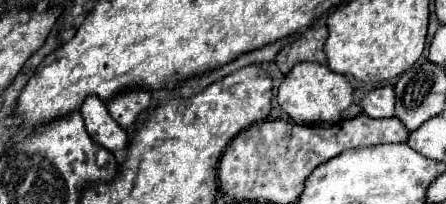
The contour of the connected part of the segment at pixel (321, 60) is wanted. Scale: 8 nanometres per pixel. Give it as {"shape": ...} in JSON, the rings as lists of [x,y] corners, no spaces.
{"shape":[[[316,24],[316,26],[310,26],[306,32],[302,32],[296,40],[284,44],[274,58],[280,72],[288,74],[298,62],[326,64],[326,54],[322,50],[324,42],[326,42],[326,36],[328,36],[326,26]]]}

